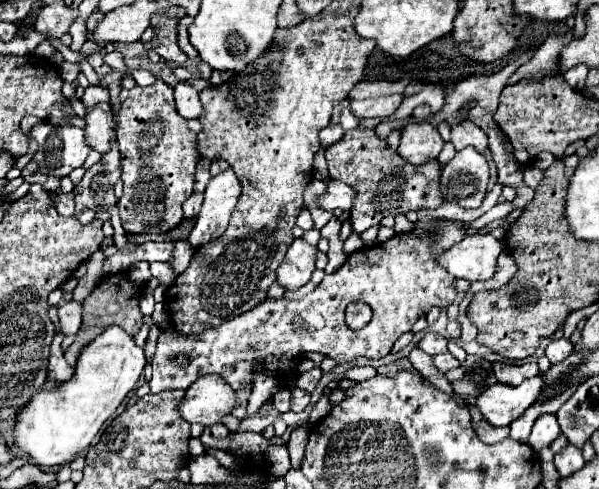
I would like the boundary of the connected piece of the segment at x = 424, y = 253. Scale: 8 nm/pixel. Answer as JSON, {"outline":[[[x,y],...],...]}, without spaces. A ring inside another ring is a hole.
{"outline":[[[444,224],[430,232],[416,228],[408,234],[396,234],[386,242],[350,254],[344,266],[326,274],[326,278],[302,300],[264,300],[262,306],[198,336],[172,338],[172,334],[162,332],[152,358],[154,374],[148,380],[150,394],[178,388],[186,390],[204,374],[218,374],[234,390],[240,390],[252,384],[256,372],[262,372],[276,376],[284,388],[294,376],[294,360],[304,352],[320,352],[328,358],[336,358],[336,362],[350,362],[358,356],[386,356],[400,334],[412,330],[420,312],[428,312],[432,306],[446,308],[452,304],[456,296],[454,276],[436,264],[436,256],[462,236],[464,230],[454,224]],[[350,302],[366,302],[372,308],[372,320],[360,330],[350,330],[344,320],[344,310]],[[180,354],[188,358],[186,364],[176,364]]]}

